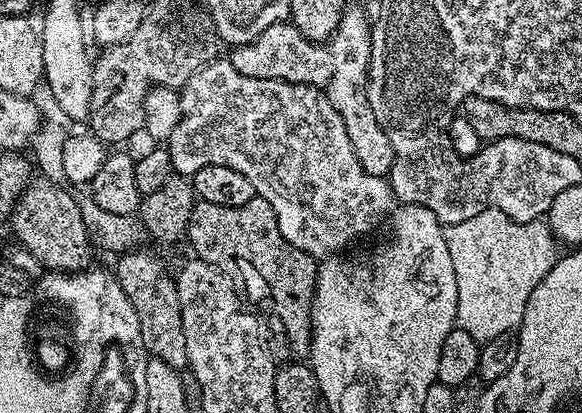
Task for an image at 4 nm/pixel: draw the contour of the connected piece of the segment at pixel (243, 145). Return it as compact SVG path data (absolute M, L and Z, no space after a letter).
M217 60L208 63L207 66L193 69L189 74L188 81L180 90L180 107L182 108L182 116L178 120L178 128L174 128L174 132L170 132L166 143L173 171L191 176L207 166L222 164L226 168L234 168L234 172L242 172L242 176L246 176L250 180L250 184L254 184L256 197L266 200L270 204L270 208L274 208L274 216L278 220L278 232L282 232L284 239L294 248L306 252L311 258L323 260L343 251L340 250L343 246L348 246L355 238L370 233L380 221L381 225L389 217L394 206L394 195L389 179L370 176L370 172L366 172L366 168L362 168L358 156L354 156L354 144L350 144L350 136L342 116L334 108L334 104L330 104L328 97L318 88L307 86L301 82L288 82L285 78L242 76L242 72L238 72L238 68L234 68L231 60L224 60L224 62Z

